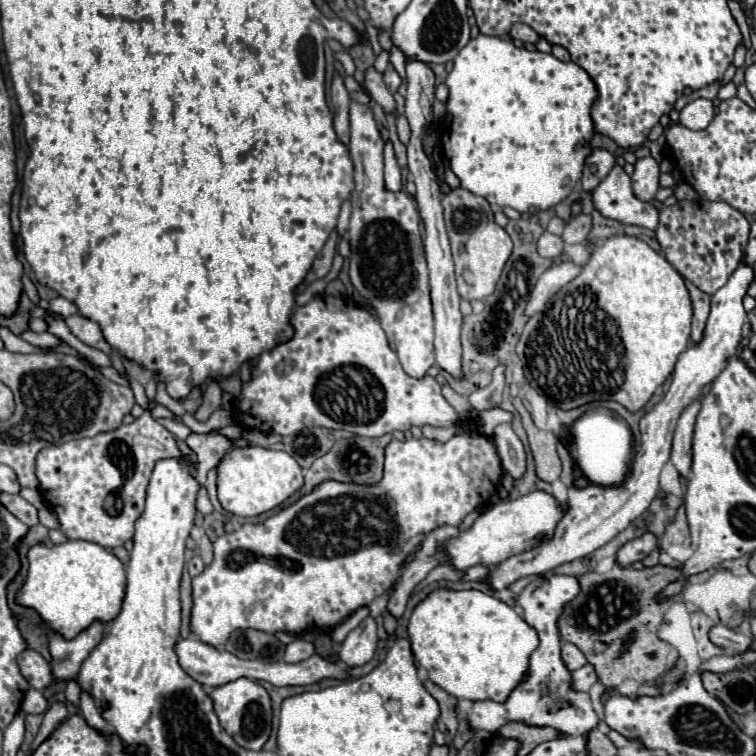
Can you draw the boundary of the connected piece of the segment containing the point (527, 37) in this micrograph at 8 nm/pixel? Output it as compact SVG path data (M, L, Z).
M524 23L512 25L508 37L520 39L520 41L524 41L524 43L538 43L538 39L540 39L540 35L538 35L532 27L528 27L528 25L524 25Z

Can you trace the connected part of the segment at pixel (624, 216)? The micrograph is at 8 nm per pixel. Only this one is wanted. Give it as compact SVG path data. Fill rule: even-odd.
M614 165L608 177L592 191L592 199L594 207L604 217L652 231L658 227L658 209L654 207L654 203L640 201L634 195L630 177L620 165Z

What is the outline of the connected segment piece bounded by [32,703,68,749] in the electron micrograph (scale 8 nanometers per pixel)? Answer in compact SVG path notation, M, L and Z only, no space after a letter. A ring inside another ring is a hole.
M54 703L50 705L50 709L44 713L44 719L42 719L42 725L40 725L40 731L32 743L32 749L36 749L44 739L48 739L48 735L56 729L56 725L60 721L64 721L68 717L68 711L66 711L66 705L62 703Z

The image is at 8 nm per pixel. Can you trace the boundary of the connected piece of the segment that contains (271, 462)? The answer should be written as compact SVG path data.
M258 445L244 447L244 449L230 449L220 459L216 471L218 471L216 489L218 489L220 505L226 511L240 517L254 517L278 507L292 493L296 493L304 483L302 469L292 455L284 451L264 449Z

